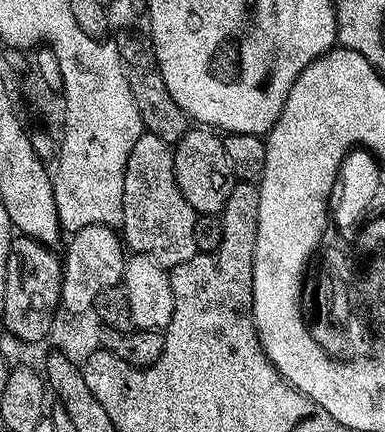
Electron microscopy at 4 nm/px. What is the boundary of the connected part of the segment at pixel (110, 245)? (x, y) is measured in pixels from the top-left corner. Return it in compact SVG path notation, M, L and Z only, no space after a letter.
M88 226L70 238L73 239L69 242L69 251L63 254L61 306L71 313L87 313L92 311L93 301L100 290L122 281L127 254L118 231L112 226Z

